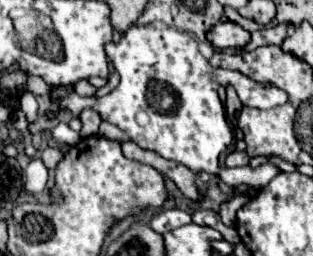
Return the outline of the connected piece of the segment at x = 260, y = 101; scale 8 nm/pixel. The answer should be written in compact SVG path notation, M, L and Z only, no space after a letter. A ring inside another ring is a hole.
M132 25L122 33L118 43L110 41L106 45L106 55L120 75L120 85L104 97L80 97L78 93L70 93L62 105L72 115L80 115L82 109L90 107L98 111L104 121L128 133L138 147L156 151L164 159L172 159L194 173L206 171L218 175L230 187L244 183L252 189L262 189L280 173L272 163L257 168L250 165L228 168L220 163L234 135L224 119L218 87L232 85L244 106L259 109L284 105L288 95L282 89L269 83L256 83L239 71L212 67L200 53L192 33L166 25Z

